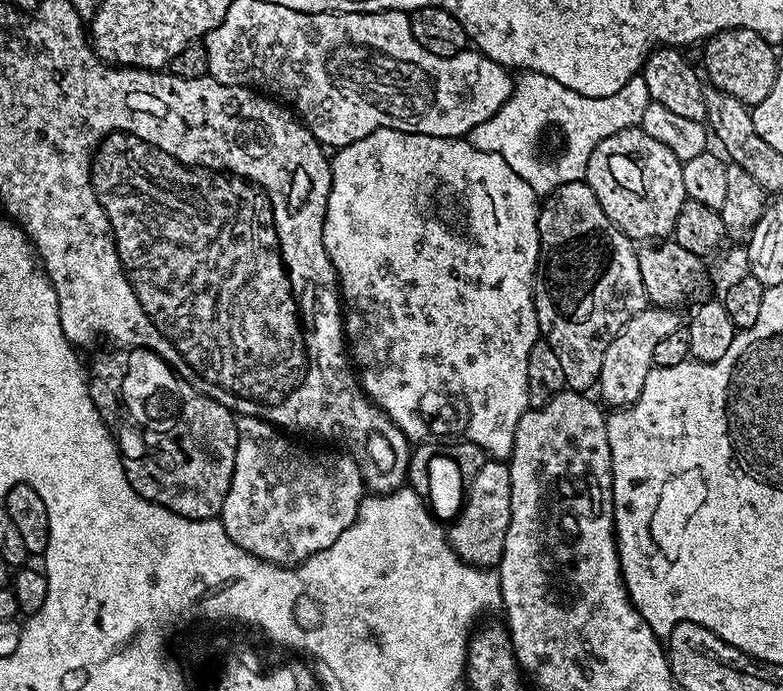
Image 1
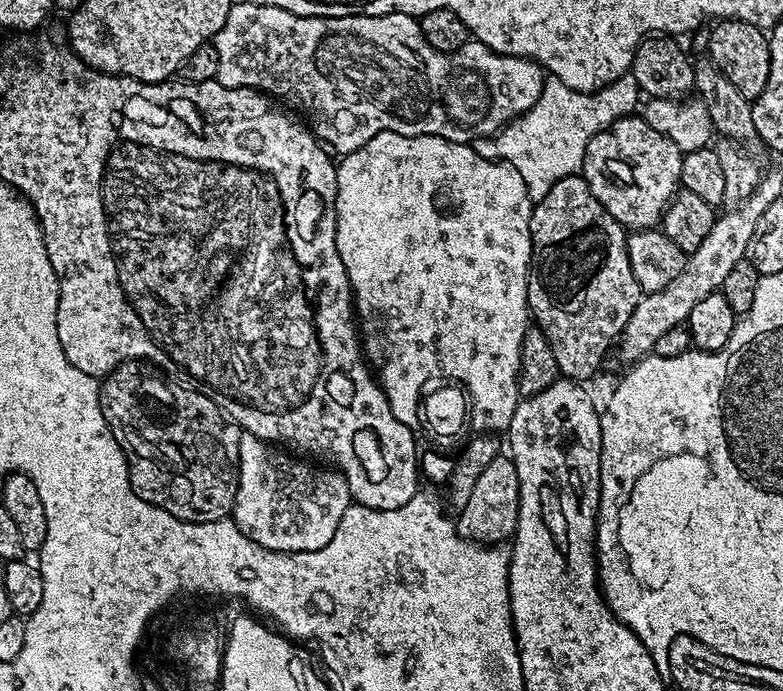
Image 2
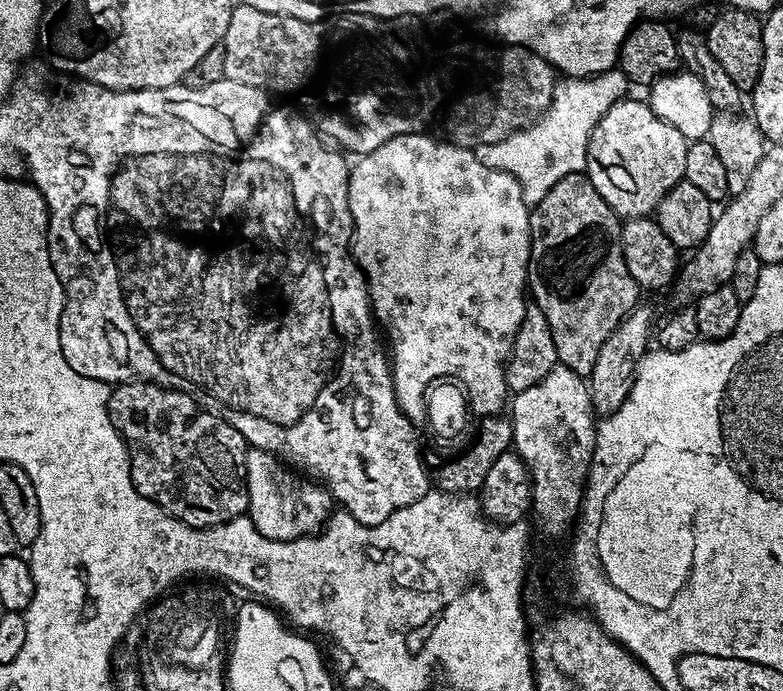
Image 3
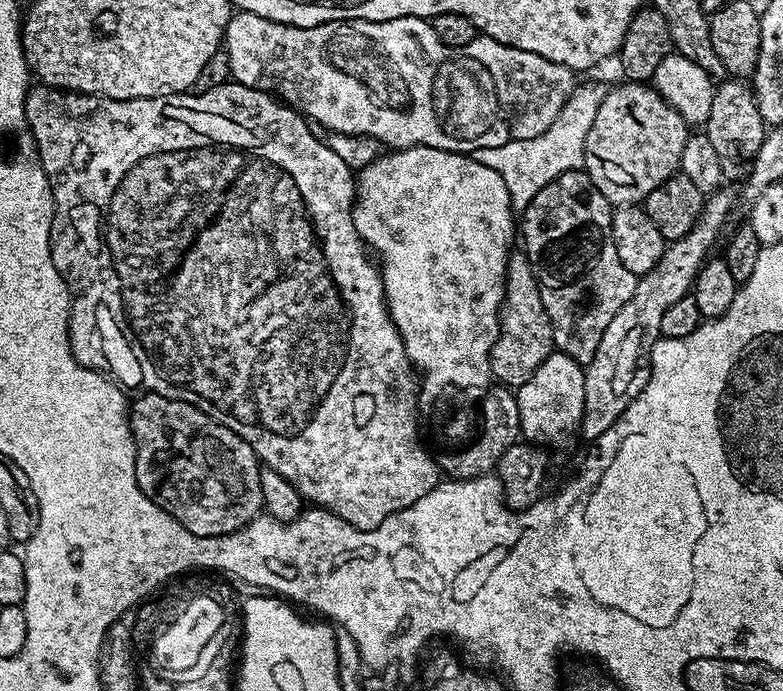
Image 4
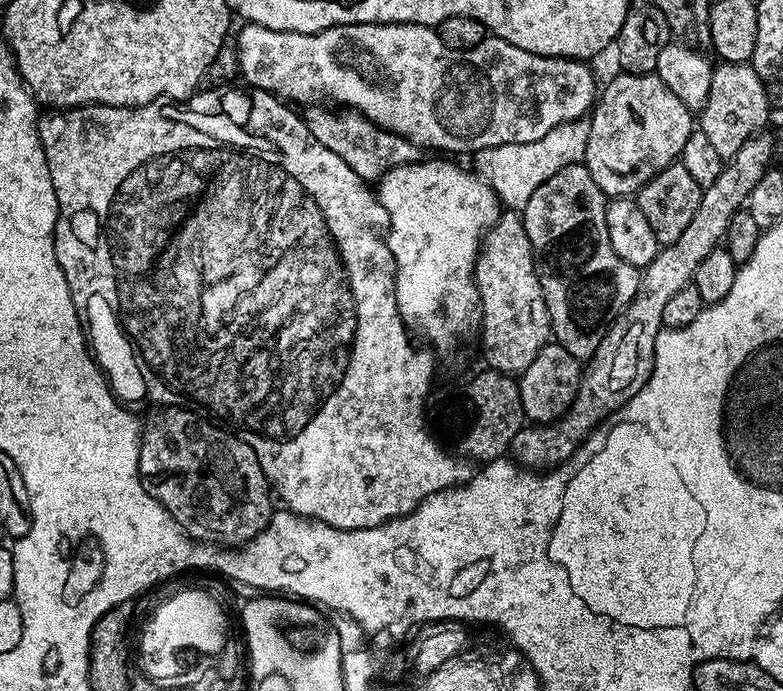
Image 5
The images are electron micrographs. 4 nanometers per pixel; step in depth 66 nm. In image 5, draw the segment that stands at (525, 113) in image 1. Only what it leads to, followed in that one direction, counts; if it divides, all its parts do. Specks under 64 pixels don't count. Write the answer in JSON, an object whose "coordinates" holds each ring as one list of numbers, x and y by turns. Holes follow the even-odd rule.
{"coordinates":[[587,119,571,120,554,126,550,134,542,134,542,138,534,142,483,148,471,157,471,167,477,176,481,176,495,190,496,197,505,209,523,210,526,202,530,202,530,194,534,194,534,190,538,190,538,186,542,186,546,178,554,178,558,170,583,161,588,141,588,126]]}

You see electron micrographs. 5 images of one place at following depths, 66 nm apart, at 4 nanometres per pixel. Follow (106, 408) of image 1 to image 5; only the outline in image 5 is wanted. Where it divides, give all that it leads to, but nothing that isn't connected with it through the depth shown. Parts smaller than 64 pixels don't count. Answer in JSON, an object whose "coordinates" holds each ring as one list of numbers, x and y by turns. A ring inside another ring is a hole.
{"coordinates":[[164,406,143,421,140,480,197,542,243,546,272,521,274,496,254,450,221,425,187,408]]}

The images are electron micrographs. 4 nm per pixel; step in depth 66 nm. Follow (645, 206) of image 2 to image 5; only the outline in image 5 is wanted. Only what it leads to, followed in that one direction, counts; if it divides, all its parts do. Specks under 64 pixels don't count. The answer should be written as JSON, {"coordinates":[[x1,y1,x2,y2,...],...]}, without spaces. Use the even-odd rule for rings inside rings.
{"coordinates":[[621,71,620,76,616,76,608,84,608,89,599,93,598,99,590,113,590,123,588,126,588,141,586,142,586,154,582,163,588,167,590,174,594,178,594,182,598,182,598,186,603,190,605,196,609,198,632,198,636,193,644,187,646,182,650,182,659,172,666,166,677,163,680,160,680,152,686,146,686,138,690,138,690,134,694,130,693,113,682,102,682,98,678,98,678,94,674,94,674,90,670,90,670,86,666,86,662,82,662,78,651,72,646,74,634,74,633,72]]}

